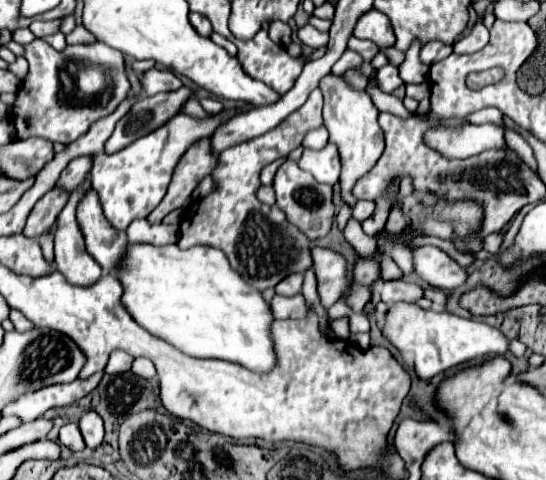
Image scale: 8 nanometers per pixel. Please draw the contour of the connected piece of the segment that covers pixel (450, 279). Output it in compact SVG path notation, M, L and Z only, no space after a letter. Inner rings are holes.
M422 246L412 252L414 274L434 288L452 290L464 284L464 268L436 246Z

